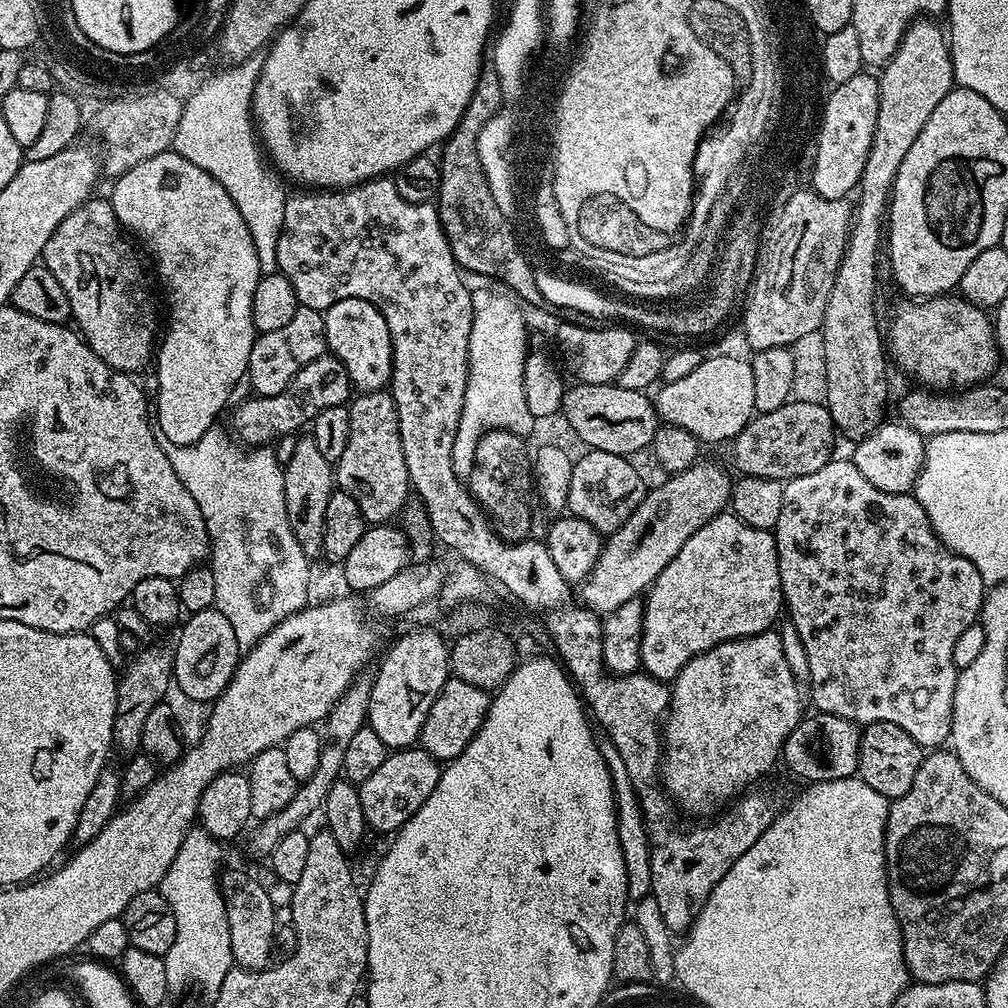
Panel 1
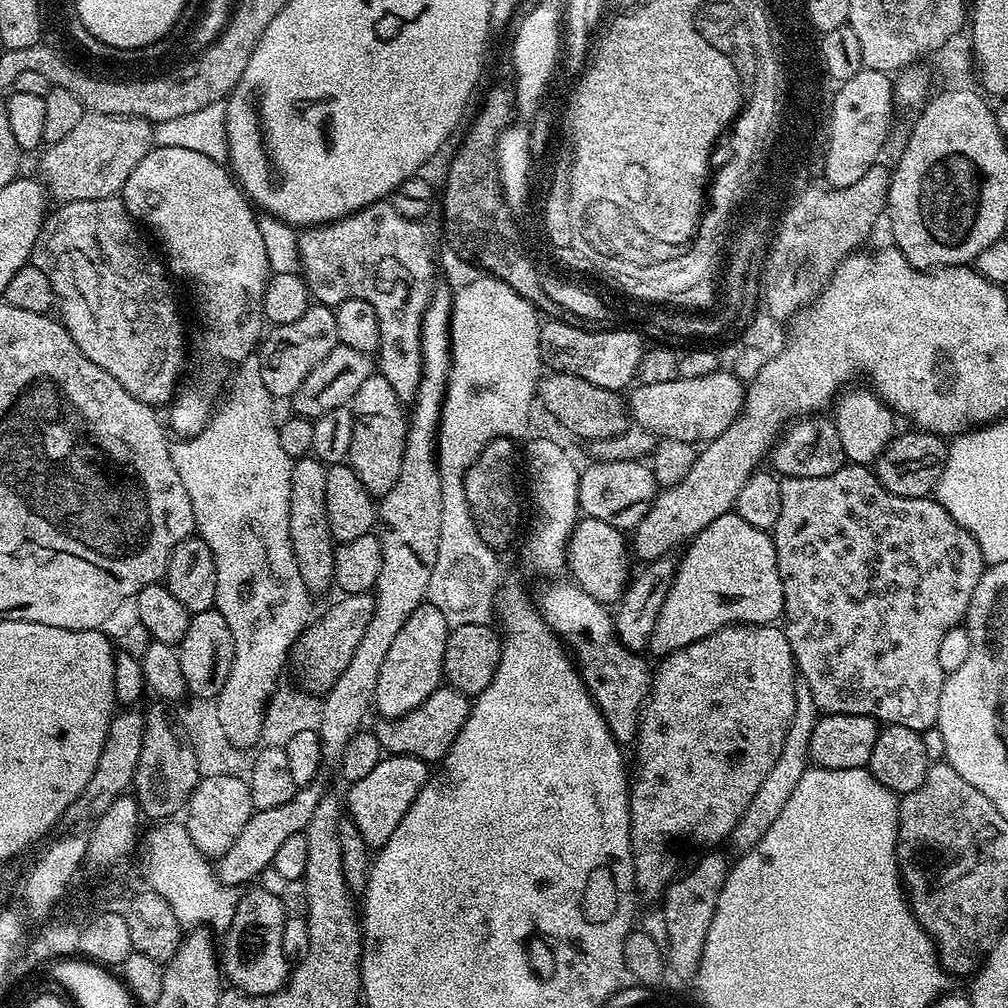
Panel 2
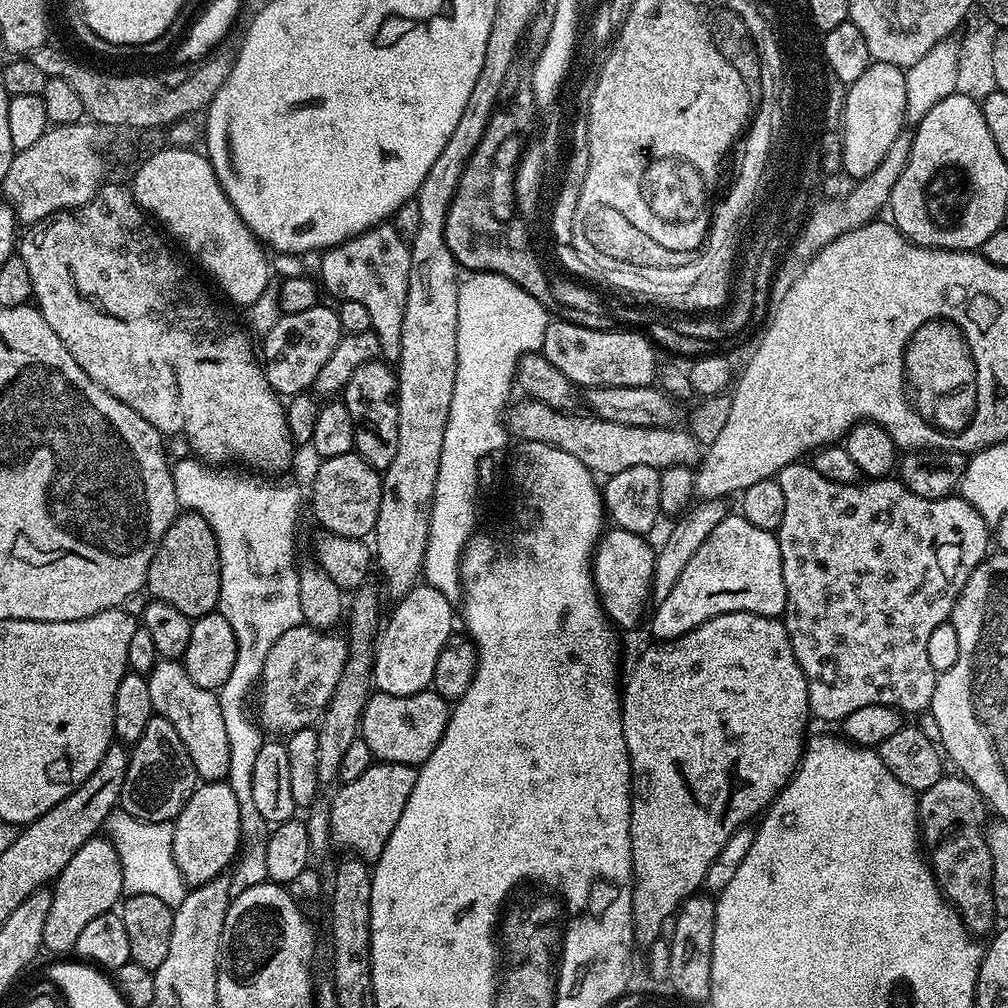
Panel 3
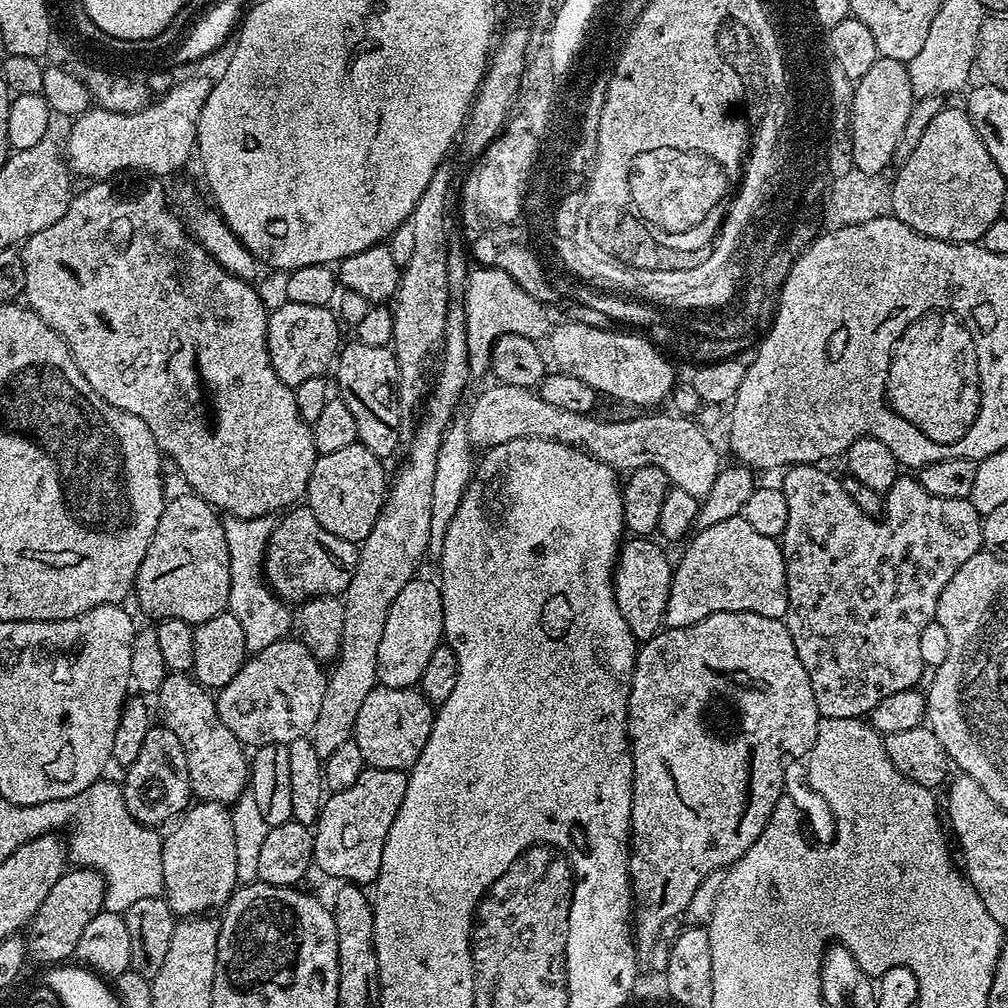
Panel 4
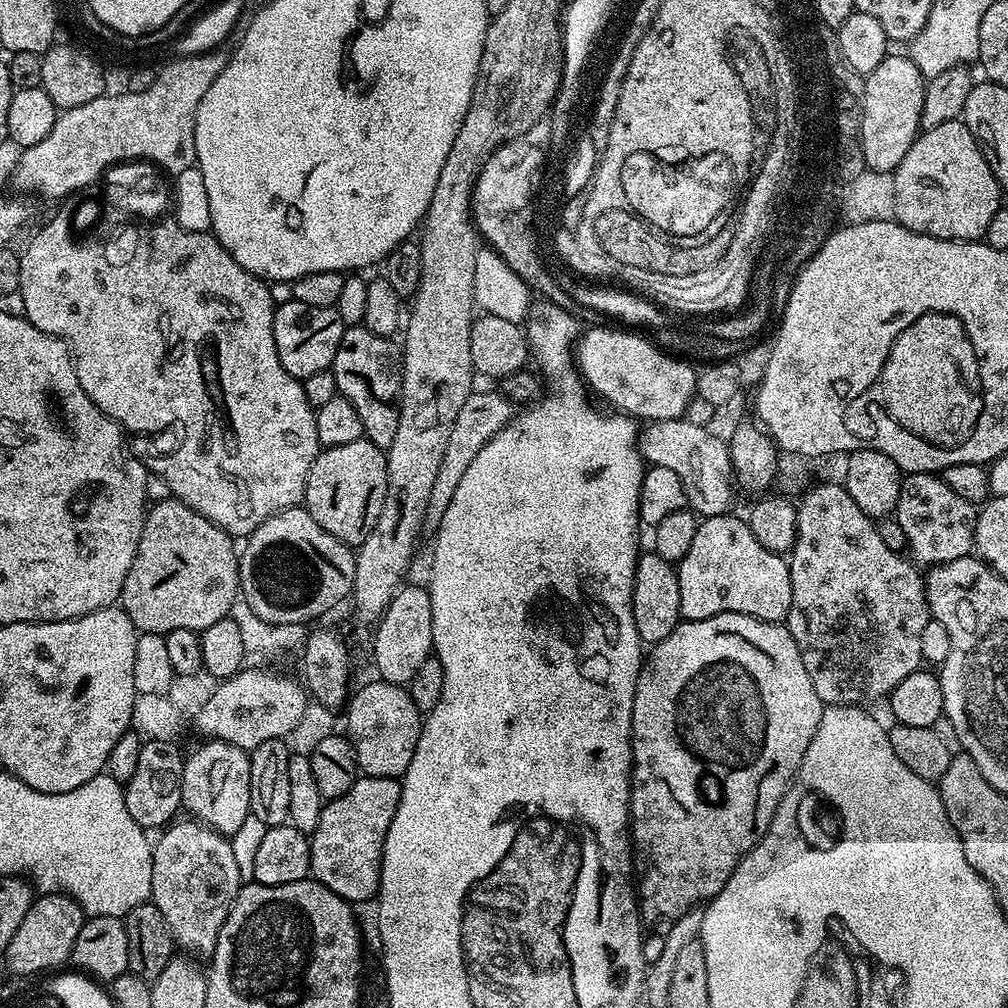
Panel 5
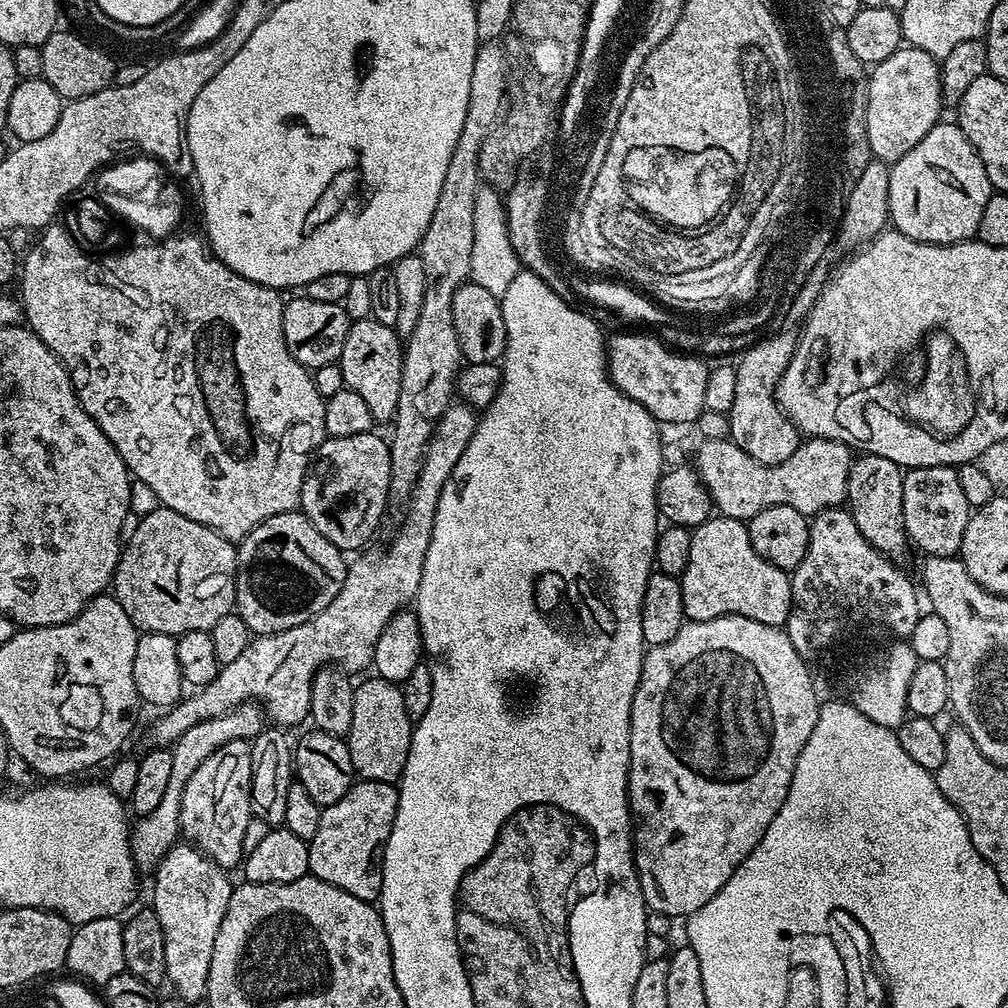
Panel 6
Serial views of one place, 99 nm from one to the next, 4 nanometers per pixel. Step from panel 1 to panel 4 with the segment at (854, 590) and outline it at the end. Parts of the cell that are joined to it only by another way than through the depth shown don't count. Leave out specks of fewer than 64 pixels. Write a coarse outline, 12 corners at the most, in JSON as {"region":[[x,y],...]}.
{"region":[[783,473],[786,623],[821,717],[921,683],[981,551],[971,499],[900,474],[870,517]]}

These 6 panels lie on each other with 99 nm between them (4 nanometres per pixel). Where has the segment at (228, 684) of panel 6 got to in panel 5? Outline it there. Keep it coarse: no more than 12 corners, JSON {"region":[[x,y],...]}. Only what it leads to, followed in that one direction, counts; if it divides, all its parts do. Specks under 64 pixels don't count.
{"region":[[474,390],[450,430],[423,531],[434,534],[478,450],[514,405]]}

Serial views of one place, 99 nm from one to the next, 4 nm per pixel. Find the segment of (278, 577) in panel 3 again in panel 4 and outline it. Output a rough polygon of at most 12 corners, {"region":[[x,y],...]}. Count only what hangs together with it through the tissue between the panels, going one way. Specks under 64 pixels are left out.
{"region":[[224,520],[227,611],[252,654],[294,628],[262,575],[273,521]]}

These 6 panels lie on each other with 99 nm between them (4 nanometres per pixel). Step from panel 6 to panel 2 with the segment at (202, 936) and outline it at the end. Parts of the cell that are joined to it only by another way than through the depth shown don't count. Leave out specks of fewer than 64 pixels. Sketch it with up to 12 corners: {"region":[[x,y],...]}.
{"region":[[206,777],[182,823],[203,856],[230,850],[253,811],[248,782]]}

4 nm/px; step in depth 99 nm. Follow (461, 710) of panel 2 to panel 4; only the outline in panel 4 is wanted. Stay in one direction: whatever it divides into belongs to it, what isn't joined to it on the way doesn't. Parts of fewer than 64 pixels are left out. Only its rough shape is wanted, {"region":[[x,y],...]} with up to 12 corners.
{"region":[[377,686],[352,739],[369,768],[408,772],[434,706],[415,687]]}

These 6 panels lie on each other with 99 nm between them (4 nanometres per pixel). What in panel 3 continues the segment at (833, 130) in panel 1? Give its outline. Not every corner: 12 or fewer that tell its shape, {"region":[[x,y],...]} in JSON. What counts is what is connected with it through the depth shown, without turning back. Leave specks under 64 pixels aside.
{"region":[[869,63],[844,94],[842,172],[874,174],[906,128],[905,69]]}

